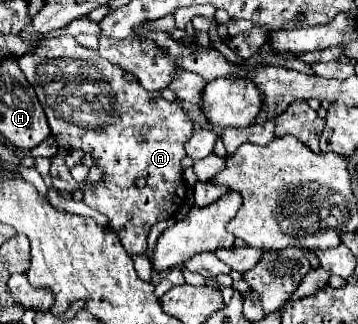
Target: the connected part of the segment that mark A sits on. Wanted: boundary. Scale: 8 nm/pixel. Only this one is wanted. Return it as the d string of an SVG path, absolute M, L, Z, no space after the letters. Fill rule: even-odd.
M69 35L53 37L53 39L43 39L43 43L39 43L39 47L35 49L35 53L27 53L27 55L21 55L21 57L19 57L19 67L21 67L21 71L25 73L27 81L33 85L33 89L35 89L35 93L37 93L37 97L39 97L43 109L45 109L47 121L49 121L49 125L51 125L51 135L57 139L59 149L61 149L61 151L57 153L57 157L51 159L51 179L53 179L53 187L55 187L55 189L61 189L61 191L73 191L73 189L83 187L84 185L84 182L81 182L80 184L75 181L75 179L71 177L69 169L63 165L65 155L67 155L65 149L75 149L75 151L81 149L81 151L85 151L85 153L91 153L91 155L95 157L95 161L99 163L99 167L103 167L103 171L105 171L105 185L83 187L83 201L87 203L91 209L103 213L103 215L109 219L111 229L119 235L119 239L121 239L121 243L123 243L123 247L125 247L127 253L131 253L131 255L145 253L145 249L147 249L147 235L149 235L149 229L151 229L155 223L159 223L159 221L165 221L165 219L175 217L175 213L181 209L181 205L183 205L185 199L187 199L187 185L185 185L185 181L183 181L181 159L185 157L185 143L187 143L187 141L191 139L191 135L193 135L193 121L185 115L185 111L181 109L181 105L179 105L177 101L173 101L173 103L171 103L171 101L165 101L159 93L151 93L151 91L143 89L143 87L139 85L139 81L135 81L135 75L131 75L129 71L123 71L123 69L115 67L113 63L105 61L105 59L99 57L95 51L85 49L83 45L79 45L79 43L77 43L73 37L69 37ZM137 177L145 177L145 179L147 179L147 185L145 185L143 189L137 189L137 187L135 187L133 181L135 181Z

